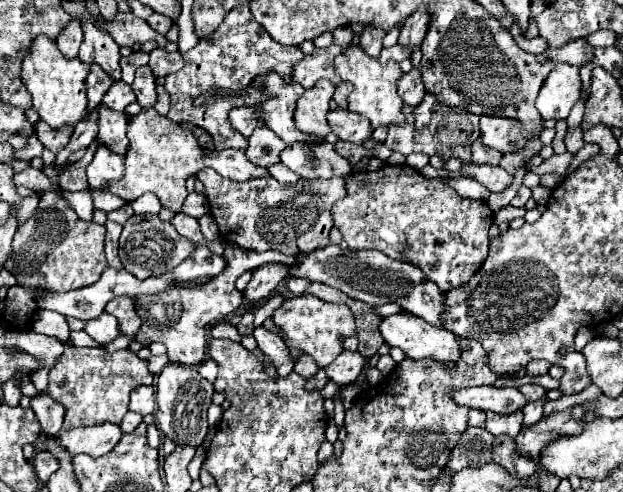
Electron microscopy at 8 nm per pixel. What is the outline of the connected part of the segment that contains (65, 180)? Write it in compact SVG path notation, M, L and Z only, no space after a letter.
M93 140L93 144L89 144L89 148L85 150L85 156L81 160L61 168L61 172L57 176L57 184L65 190L87 190L89 184L87 178L85 178L85 168L93 160L93 154L95 154L97 148L99 148L99 144L97 144L97 140Z

